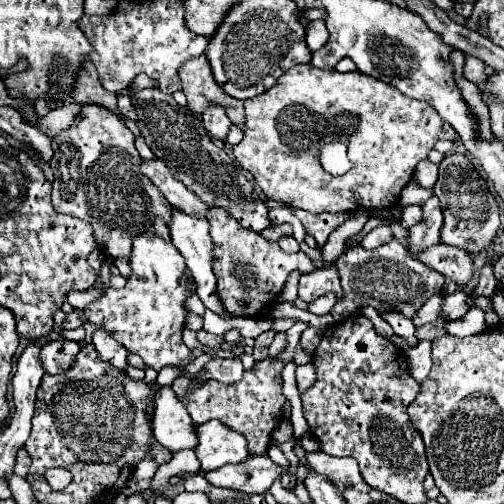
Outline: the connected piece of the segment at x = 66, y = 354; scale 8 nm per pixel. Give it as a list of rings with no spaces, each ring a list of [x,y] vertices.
[[[68,339],[50,341],[42,347],[40,361],[42,361],[46,373],[52,373],[52,375],[64,373],[72,367],[78,351],[80,351],[80,343],[76,343],[76,341],[68,341]]]

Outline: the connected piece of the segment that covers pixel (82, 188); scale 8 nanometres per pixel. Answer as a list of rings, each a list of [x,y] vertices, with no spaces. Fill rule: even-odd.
[[[84,105],[74,125],[52,139],[52,149],[52,205],[90,223],[106,257],[130,257],[132,241],[150,229],[156,217],[172,221],[172,207],[140,171],[142,157],[134,147],[134,135],[118,115],[98,105]]]

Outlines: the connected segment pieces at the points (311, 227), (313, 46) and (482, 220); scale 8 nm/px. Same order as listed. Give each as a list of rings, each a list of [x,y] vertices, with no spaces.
[[[294,209],[294,215],[302,221],[306,233],[316,239],[318,247],[322,247],[326,243],[328,235],[334,229],[338,229],[344,221],[354,219],[356,213],[352,213],[352,211],[342,211],[342,213],[308,213],[304,209]]]
[[[314,20],[310,22],[310,27],[306,30],[305,41],[312,52],[323,47],[328,37],[329,32],[323,20]]]
[[[464,155],[444,157],[440,163],[440,177],[434,185],[434,195],[442,203],[444,227],[440,233],[440,243],[450,247],[460,247],[466,253],[482,253],[494,241],[496,231],[500,227],[498,203],[490,193],[486,181],[476,173],[470,159]]]

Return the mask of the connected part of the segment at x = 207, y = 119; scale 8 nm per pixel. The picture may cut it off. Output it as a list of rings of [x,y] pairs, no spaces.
[[[210,107],[202,113],[202,121],[206,131],[212,135],[212,139],[220,139],[224,141],[230,129],[230,119],[226,117],[226,111],[222,107]]]

